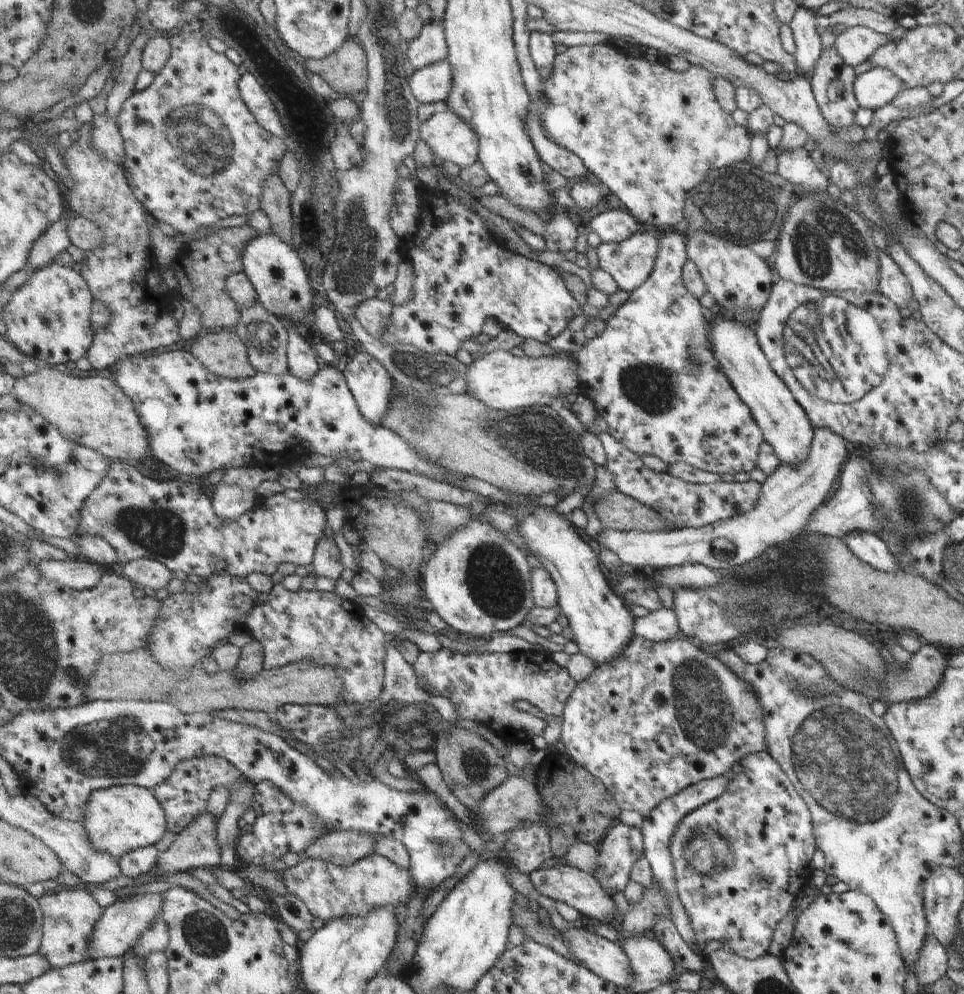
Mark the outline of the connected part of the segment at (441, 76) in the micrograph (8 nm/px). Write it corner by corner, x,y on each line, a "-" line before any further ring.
449,58
415,70
409,84
417,100
423,104
441,104
453,90
453,64

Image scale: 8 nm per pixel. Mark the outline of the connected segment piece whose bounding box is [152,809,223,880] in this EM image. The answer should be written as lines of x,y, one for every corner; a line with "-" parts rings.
206,809
191,826
175,836
173,844
165,852
160,853
158,868
157,870
153,869
152,872
157,872
161,876
161,880
165,880
164,877
167,875
171,876
175,872
193,870
197,866
203,866
207,869
223,867
217,832
219,832
219,819
211,816

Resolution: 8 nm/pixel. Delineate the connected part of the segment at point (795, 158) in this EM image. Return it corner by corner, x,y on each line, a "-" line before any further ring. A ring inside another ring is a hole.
803,147
776,154
776,173
793,186
803,188
802,192
825,191
828,180
818,171

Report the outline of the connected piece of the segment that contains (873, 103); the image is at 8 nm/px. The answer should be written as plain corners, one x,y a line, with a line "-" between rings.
879,67
868,68
864,73
855,75
853,94
859,107
869,110
889,104
905,86
889,70

